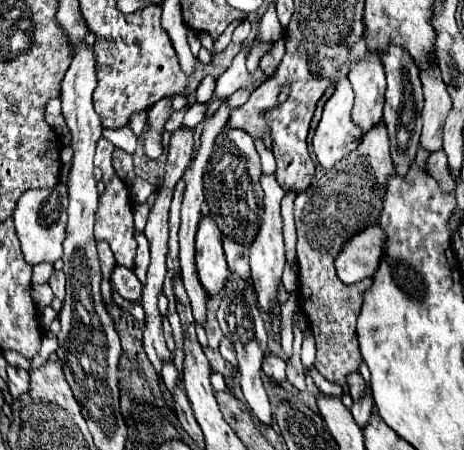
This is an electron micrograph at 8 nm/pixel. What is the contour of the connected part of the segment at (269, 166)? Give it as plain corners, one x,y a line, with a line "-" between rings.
256,140
254,144
256,144
256,150
258,150
260,158
262,158
262,170
264,170
266,174
274,174
274,172
276,172
276,160
274,160
274,154
272,154
270,150
264,148
262,140

